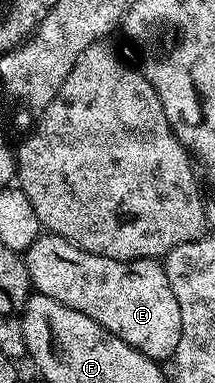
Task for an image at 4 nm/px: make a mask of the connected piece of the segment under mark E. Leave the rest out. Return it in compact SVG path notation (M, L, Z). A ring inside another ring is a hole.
M41 234L23 253L24 265L28 268L31 287L41 296L49 296L62 306L70 306L78 310L78 314L86 314L98 326L110 330L122 342L134 346L142 354L146 354L157 362L171 361L178 350L178 338L182 338L182 310L178 310L178 298L174 298L174 290L170 286L170 278L166 278L166 270L159 259L115 260L99 256L93 252L74 246L66 238L51 234Z

